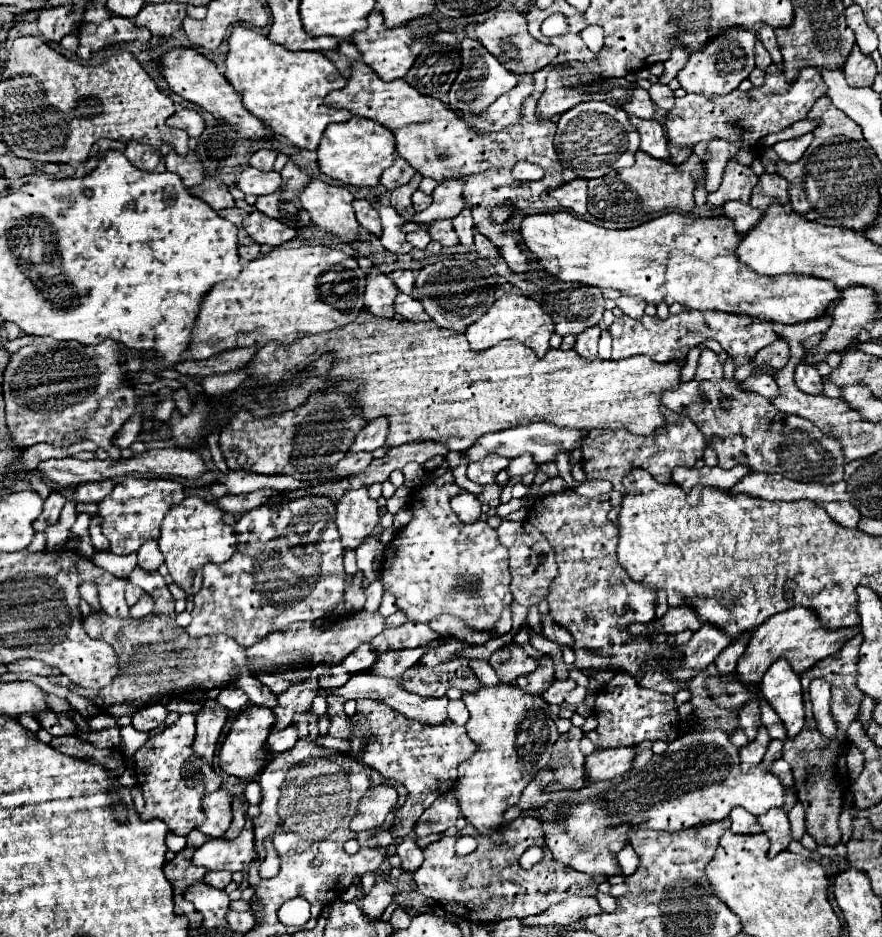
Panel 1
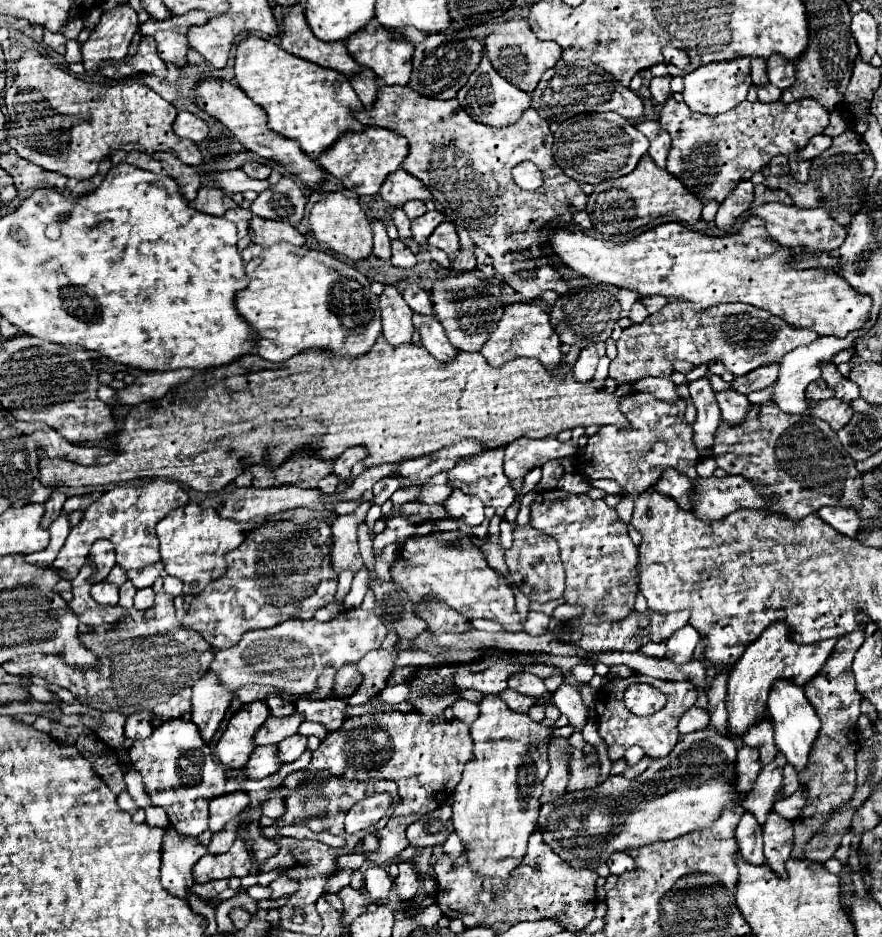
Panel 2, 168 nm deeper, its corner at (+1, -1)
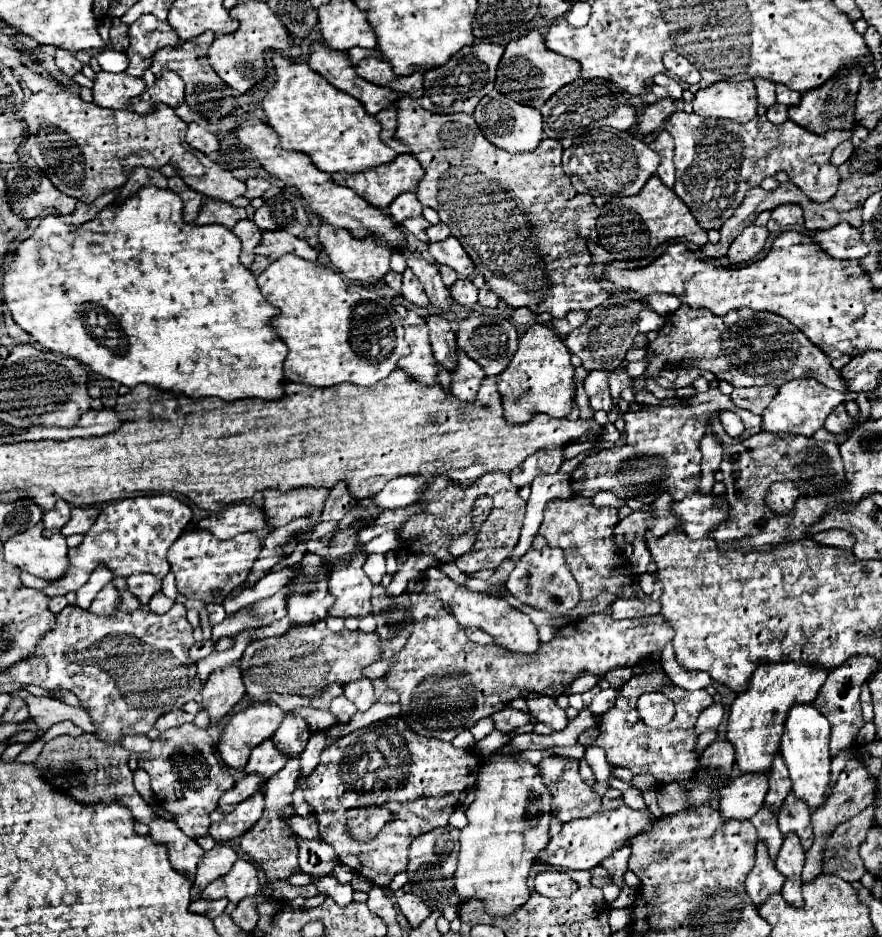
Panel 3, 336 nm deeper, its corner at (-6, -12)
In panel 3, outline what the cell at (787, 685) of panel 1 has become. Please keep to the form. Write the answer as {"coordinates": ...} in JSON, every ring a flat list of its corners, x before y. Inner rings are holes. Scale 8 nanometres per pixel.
{"coordinates":[[792,705,786,717,784,735,780,741,780,755,790,771,792,791,804,799,810,807,818,807,824,803,824,791,830,783,830,723,828,719,816,711,812,705]]}

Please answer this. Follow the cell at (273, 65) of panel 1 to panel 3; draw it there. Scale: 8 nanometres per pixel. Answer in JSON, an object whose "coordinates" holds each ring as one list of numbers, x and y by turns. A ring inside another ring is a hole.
{"coordinates":[[280,53,272,55,276,83,266,91,262,109,268,123,274,127,282,149,302,151,312,163,326,173,346,171,356,173,382,163,388,163,396,153,380,141,380,123,366,113,364,105,352,95,330,85,322,75,306,63,296,63]]}

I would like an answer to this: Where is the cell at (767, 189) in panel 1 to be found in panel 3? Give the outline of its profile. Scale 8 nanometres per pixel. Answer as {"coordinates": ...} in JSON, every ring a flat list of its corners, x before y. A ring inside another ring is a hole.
{"coordinates":[[778,205,776,209,772,209,772,217,768,221,768,229,772,233,780,233,780,231,792,231,792,229,804,229,804,217,802,217,802,209,800,205]]}

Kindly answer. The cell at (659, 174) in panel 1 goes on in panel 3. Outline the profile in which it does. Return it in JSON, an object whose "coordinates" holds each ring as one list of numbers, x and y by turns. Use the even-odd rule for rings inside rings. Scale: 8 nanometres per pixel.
{"coordinates":[[652,175,648,183,642,187,638,195,632,197,612,197,604,203,602,213,598,217,598,241,600,245,614,255,614,259,640,259,650,255,660,243,668,239,686,239,696,245,704,245,708,241,706,231,698,227,696,219,684,205,684,201,664,183,660,183,658,175]]}

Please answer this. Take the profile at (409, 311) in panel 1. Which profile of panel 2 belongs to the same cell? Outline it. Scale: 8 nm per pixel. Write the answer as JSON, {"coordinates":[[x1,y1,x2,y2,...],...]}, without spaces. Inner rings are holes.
{"coordinates":[[413,314,413,324,415,324,415,330,421,334,423,346,433,358,437,358,439,362,449,362,453,360,453,356,457,356,457,348,449,344,449,338,445,336,443,326,437,322,435,316]]}

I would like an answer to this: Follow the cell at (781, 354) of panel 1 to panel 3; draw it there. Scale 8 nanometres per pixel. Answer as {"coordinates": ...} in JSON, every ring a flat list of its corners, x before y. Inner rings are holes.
{"coordinates":[[740,387,740,389,734,389,730,397,736,407,762,415,762,411,768,407,770,399,776,393,778,393,776,387]]}

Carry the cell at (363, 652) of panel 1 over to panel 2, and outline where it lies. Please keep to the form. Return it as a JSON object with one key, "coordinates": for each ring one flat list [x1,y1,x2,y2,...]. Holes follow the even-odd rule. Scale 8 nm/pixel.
{"coordinates":[[355,664,351,666,343,666,337,674,335,674,335,686,333,686,333,696,337,698,349,698,357,686,361,684,359,672,355,668]]}

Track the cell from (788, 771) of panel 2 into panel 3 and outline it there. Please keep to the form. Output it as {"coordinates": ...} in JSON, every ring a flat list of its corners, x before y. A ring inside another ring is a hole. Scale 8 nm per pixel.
{"coordinates":[[792,791,784,799,780,811,778,811,778,827,784,835,796,833,802,841,802,847,806,849,812,845,812,827,810,827,810,807,802,799,798,799]]}

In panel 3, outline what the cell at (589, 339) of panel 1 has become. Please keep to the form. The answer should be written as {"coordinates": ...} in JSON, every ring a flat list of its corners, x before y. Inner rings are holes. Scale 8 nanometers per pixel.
{"coordinates":[[590,371,590,375,584,381,584,389,588,395,588,401,592,405,594,411,604,409,610,411,612,409,612,397,610,397,610,389,608,389,608,371]]}

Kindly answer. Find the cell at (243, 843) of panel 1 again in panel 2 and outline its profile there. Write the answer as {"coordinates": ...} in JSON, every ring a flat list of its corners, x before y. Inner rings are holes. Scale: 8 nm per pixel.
{"coordinates":[[237,838,227,854,219,854,219,856,205,854,193,866,193,878,199,884,217,878,233,878,233,876,243,878,251,872,251,868,253,868,253,860,245,848,245,842]]}

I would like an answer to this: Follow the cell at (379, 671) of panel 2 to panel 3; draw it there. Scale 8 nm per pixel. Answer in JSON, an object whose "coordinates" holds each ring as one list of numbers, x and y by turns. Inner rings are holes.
{"coordinates":[[364,677,364,679,358,679,356,683,348,683,344,687,344,695,356,703,358,711,368,711,374,703,374,685,372,685,372,679]]}

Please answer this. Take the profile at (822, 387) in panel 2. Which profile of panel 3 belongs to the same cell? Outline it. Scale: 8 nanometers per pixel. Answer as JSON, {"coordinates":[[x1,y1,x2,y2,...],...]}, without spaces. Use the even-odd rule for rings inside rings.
{"coordinates":[[840,403,840,405,828,415,828,419,826,419,826,423,824,423,824,427,826,427,828,431,838,433,838,435,844,433,844,431,848,431,852,425,854,425,854,419,846,413,844,403]]}

